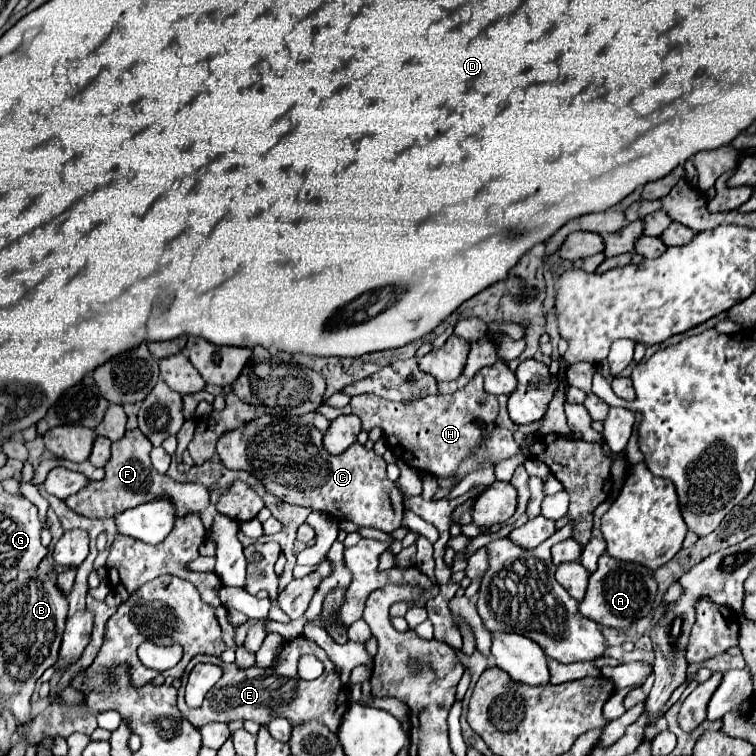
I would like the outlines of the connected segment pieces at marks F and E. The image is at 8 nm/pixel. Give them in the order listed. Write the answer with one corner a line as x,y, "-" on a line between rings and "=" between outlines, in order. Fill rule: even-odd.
139,429
125,431
123,439
111,445
111,459
105,465
105,477
101,481
91,481
87,487
83,487
81,493
67,497
65,505
71,511
91,519
113,517
113,513
123,513
131,507
137,507
141,503
147,503
159,497
173,503
177,517
203,511
209,505
209,489
199,483
183,483
183,487
177,487
173,479
153,469
149,461
149,451
151,451
151,441
147,441
147,437
=
297,637
293,641
287,641
285,647
281,649
277,661
271,667
267,667
267,669
261,669
257,665
253,665
249,669
241,669
241,667
237,667
237,663
225,665
219,659
211,659
211,661
215,665
221,665
223,667
223,675
215,683
215,687
207,693
203,705
197,707
197,709
191,709
191,707
185,705
185,699
183,699
185,679
187,679
185,675
181,679
183,685
181,685
179,695
177,695
177,707
179,707
179,711
197,729
203,727
203,725
207,725
207,723
213,723
213,721
231,723
235,719
243,719
243,721
251,719
251,721
255,721
259,725
265,725
271,717
285,717
291,725
317,719
317,721
323,721
335,733
337,727
339,727
339,723
341,723
343,713
349,709
347,707
347,701
349,701
347,689
343,687
339,675
333,671
333,665
331,665
329,657
325,655
325,651
319,645
315,645
307,637
-
303,653
317,655
317,659
325,665
327,673
323,671
323,675
319,679
313,679
313,681
299,679
297,677
297,661
299,661
299,657

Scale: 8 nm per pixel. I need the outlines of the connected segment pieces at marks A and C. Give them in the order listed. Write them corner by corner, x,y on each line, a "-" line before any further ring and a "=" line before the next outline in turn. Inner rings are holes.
605,553
599,557
597,571
589,577
585,599
579,603
579,613
603,627
625,629
633,621
651,613
655,593
657,593
657,583
649,569
643,569
643,565
615,561
=
259,415
259,417
255,417
253,421
247,421
245,425
241,425
239,429
233,429
233,431
223,433
223,435
217,439
217,453
219,453
219,457
221,457
221,461
223,461
223,465
225,465
227,469
235,469
235,471
247,471
247,473
251,473
253,477
257,477
257,479
267,487
269,493
273,493
277,499
281,499
281,501
285,501
285,503
289,503
289,505
309,507
309,509
313,509
313,511
327,513
327,515
331,515
331,517
335,517
335,519
347,519
347,521
351,521
351,523
355,523
355,525
359,525
359,527
373,527
373,529
379,529
379,531
385,531
385,533
395,531
395,529
401,525
401,519
403,519
401,493
397,491
395,483
389,481
387,471
385,471
385,469
387,469
387,463
383,461
383,457
375,455
373,449
365,449
361,443
353,443
353,445
351,445
345,453
341,453
341,455
331,455
331,453
325,451
321,439
323,439
323,433
321,433
319,429
309,427
307,423
303,423
301,417
271,417
271,415

